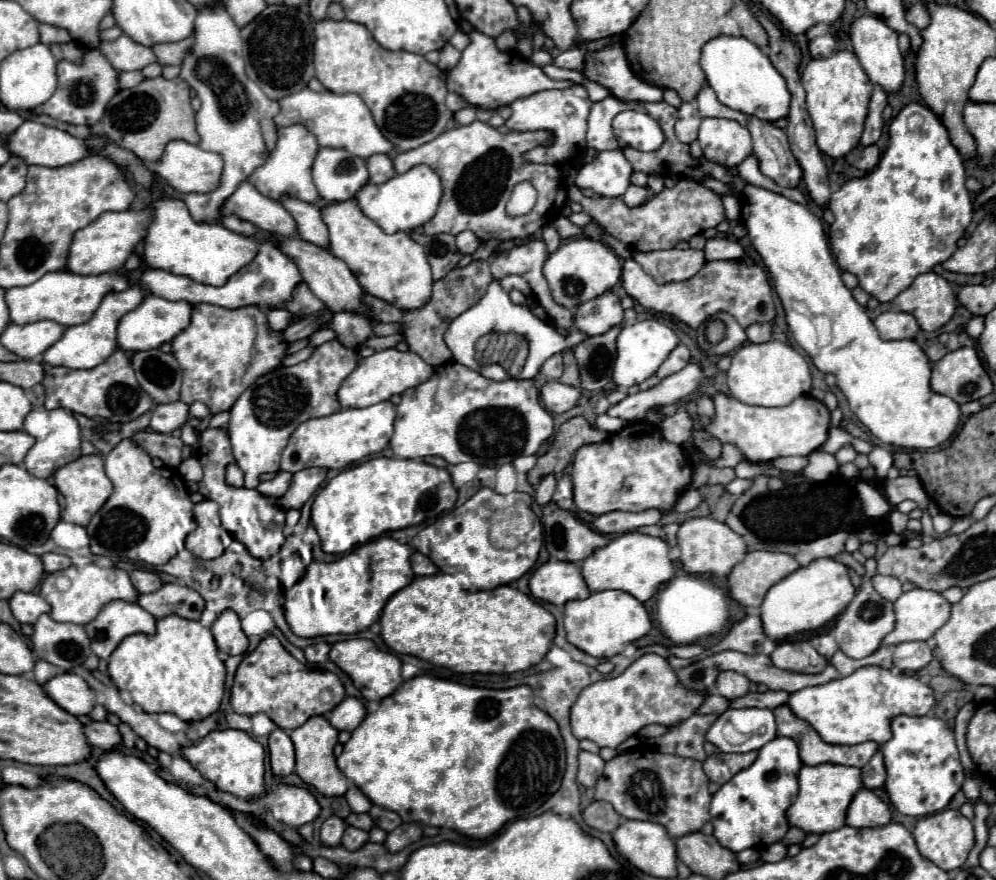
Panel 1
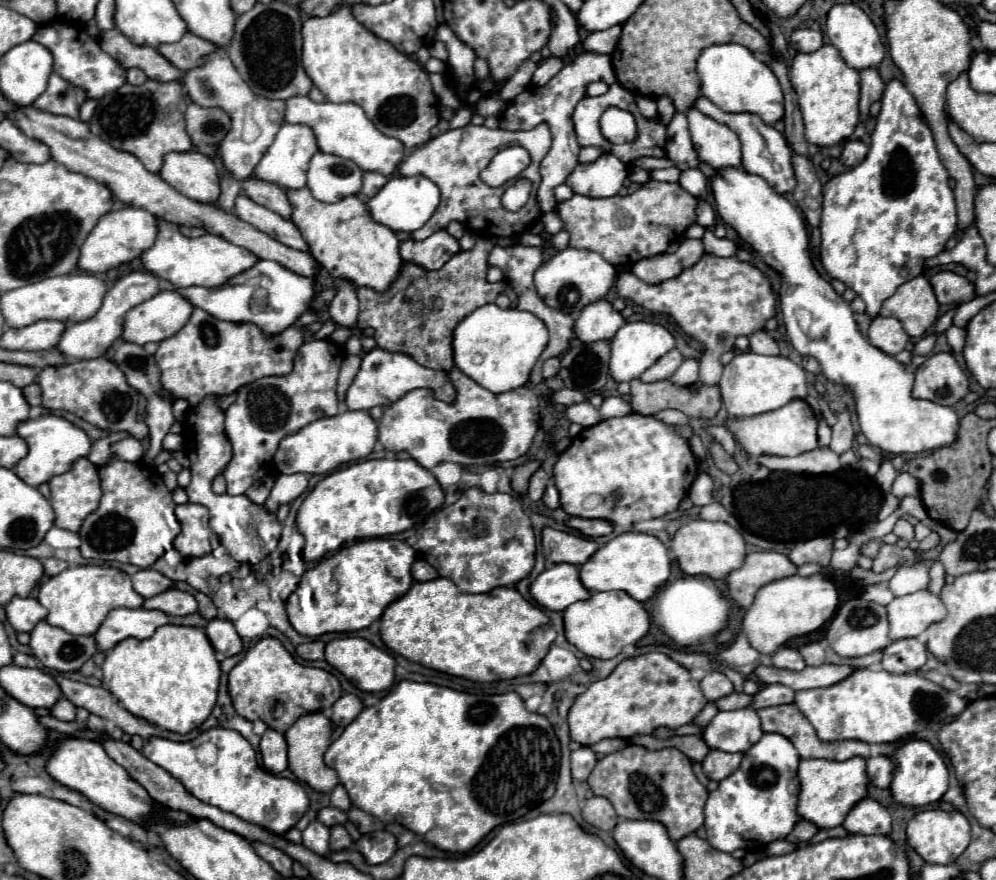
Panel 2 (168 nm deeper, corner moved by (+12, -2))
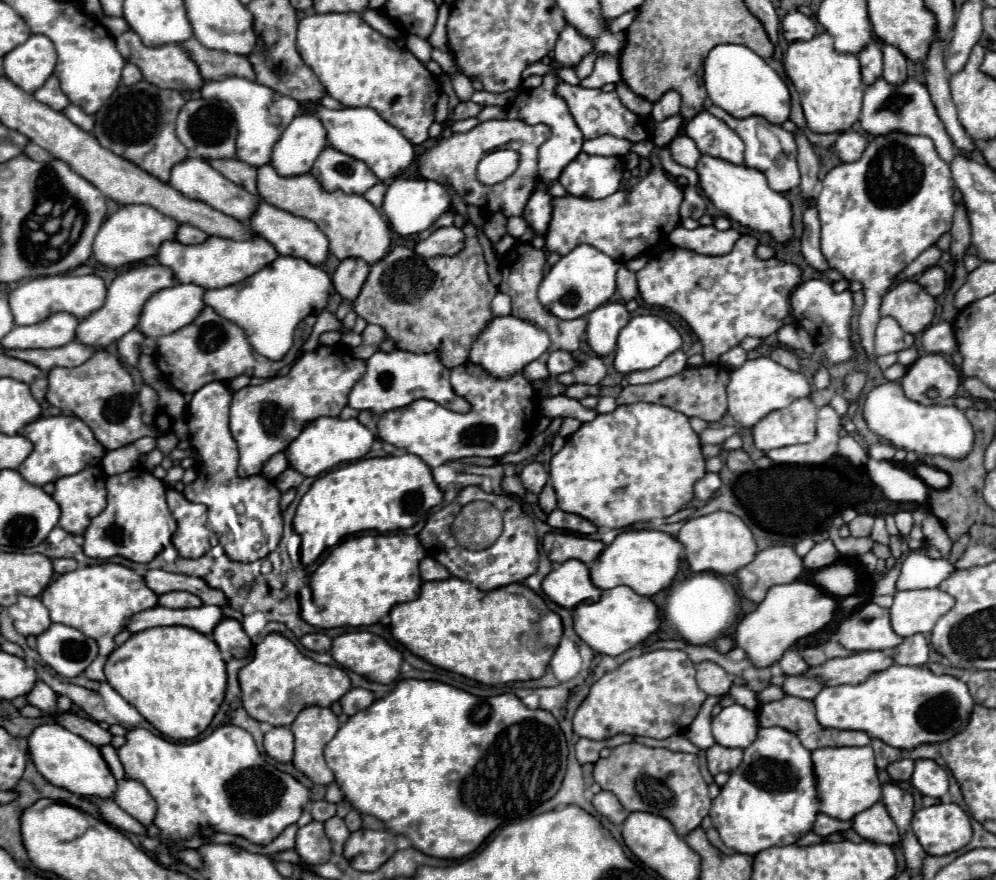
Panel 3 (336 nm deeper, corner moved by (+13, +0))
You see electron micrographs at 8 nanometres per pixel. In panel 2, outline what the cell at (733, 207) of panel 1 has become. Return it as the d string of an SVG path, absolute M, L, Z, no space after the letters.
M689 168L685 172L681 172L679 184L689 190L691 194L697 194L699 198L707 198L709 190L707 190L707 178L699 168Z

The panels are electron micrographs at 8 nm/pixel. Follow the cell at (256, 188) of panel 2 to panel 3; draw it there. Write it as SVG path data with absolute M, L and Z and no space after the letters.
M220 158L220 160L206 160L214 170L218 170L222 176L232 180L234 184L242 186L244 190L256 192L256 168L238 160L238 158Z

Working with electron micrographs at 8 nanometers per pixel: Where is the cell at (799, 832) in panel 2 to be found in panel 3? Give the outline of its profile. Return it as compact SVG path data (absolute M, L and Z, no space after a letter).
M818 814L812 832L820 834L820 836L828 836L834 832L846 832L850 828L852 828L852 820L838 820L838 818L832 818L826 814Z

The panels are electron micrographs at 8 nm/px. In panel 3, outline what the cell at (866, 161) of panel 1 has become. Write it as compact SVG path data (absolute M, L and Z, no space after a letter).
M842 132L838 140L834 142L834 152L842 162L856 162L864 148L868 146L868 140L860 132Z

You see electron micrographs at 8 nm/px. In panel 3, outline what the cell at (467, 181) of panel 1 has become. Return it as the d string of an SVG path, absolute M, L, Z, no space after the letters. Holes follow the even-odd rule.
M488 120L480 122L476 128L472 128L466 134L452 134L448 140L438 140L430 150L426 150L420 156L420 176L426 180L436 180L440 184L452 184L456 192L462 196L466 204L474 204L482 208L486 214L494 214L502 210L508 218L510 216L522 216L522 210L528 202L528 198L534 192L534 182L538 174L538 148L550 138L550 128L546 124L530 126L522 120ZM520 142L520 166L518 170L506 178L504 182L498 182L494 186L484 186L476 178L478 162L492 150L518 144Z

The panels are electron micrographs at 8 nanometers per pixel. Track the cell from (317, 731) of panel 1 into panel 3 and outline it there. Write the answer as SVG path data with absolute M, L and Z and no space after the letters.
M322 706L304 708L292 724L296 744L292 762L314 784L330 784L334 780L332 770L324 762L324 746L334 738L338 728L338 716Z

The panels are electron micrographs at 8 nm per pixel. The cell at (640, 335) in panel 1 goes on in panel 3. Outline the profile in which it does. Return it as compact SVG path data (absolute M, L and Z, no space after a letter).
M634 316L626 328L620 330L618 336L618 346L616 346L616 358L614 358L614 366L620 374L630 374L636 370L650 370L654 366L658 366L668 354L676 352L682 348L682 338L678 334L678 330L666 322L660 316Z

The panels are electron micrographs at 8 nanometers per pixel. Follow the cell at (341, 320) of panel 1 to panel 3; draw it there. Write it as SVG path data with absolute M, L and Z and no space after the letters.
M344 258L332 276L336 292L342 298L356 300L362 284L366 282L368 272L370 272L370 264L364 262L362 258Z

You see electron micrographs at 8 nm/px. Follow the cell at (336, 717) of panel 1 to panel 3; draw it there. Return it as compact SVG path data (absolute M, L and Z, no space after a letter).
M352 688L350 692L346 692L344 696L342 696L342 710L348 714L348 716L352 716L352 714L356 714L358 710L364 710L364 708L368 708L372 702L374 702L374 694L370 692L370 690L366 690L366 688Z

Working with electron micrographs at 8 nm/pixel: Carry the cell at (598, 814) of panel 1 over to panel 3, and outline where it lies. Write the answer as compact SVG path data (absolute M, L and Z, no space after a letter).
M604 790L598 792L592 802L594 802L594 808L600 814L604 814L612 824L622 824L630 814L612 792L604 792Z

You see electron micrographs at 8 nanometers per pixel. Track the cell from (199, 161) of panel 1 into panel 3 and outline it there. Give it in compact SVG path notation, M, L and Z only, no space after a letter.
M186 158L184 162L176 164L176 168L172 168L170 186L174 186L186 198L206 202L214 210L218 210L222 214L228 214L228 216L232 216L232 218L236 218L240 222L248 222L254 216L254 212L256 212L256 208L260 204L260 198L256 194L250 194L244 188L240 188L238 184L234 184L228 178L220 176L220 172L216 172L206 160L200 160L200 158Z

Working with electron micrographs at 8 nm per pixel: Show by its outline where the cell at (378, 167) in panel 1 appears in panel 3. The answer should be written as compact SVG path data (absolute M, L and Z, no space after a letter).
M378 182L376 186L372 186L372 188L364 194L364 198L366 198L368 202L372 202L376 208L380 208L382 202L384 202L384 192L386 192L386 186L384 186L382 182Z

